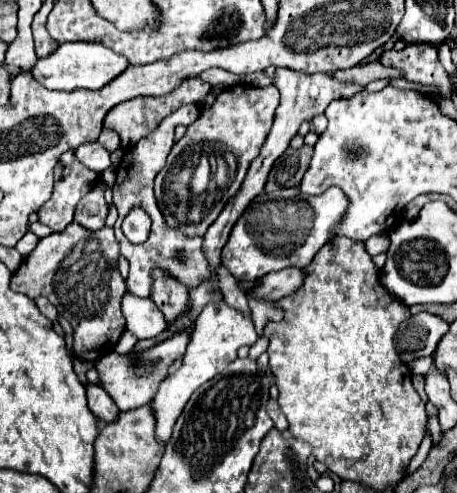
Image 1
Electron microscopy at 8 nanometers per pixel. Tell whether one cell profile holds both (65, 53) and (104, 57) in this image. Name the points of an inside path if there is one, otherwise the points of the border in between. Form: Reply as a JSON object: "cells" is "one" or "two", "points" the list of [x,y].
{"cells":"one","points":[[85,54]]}

